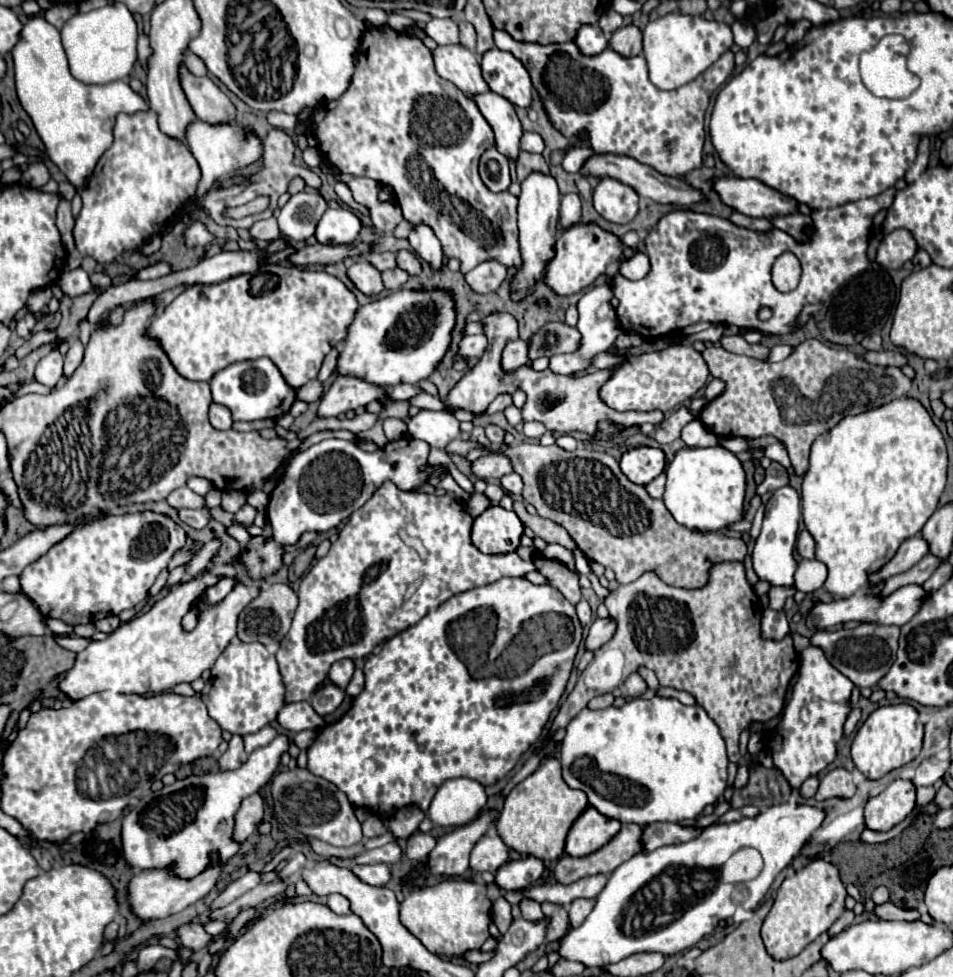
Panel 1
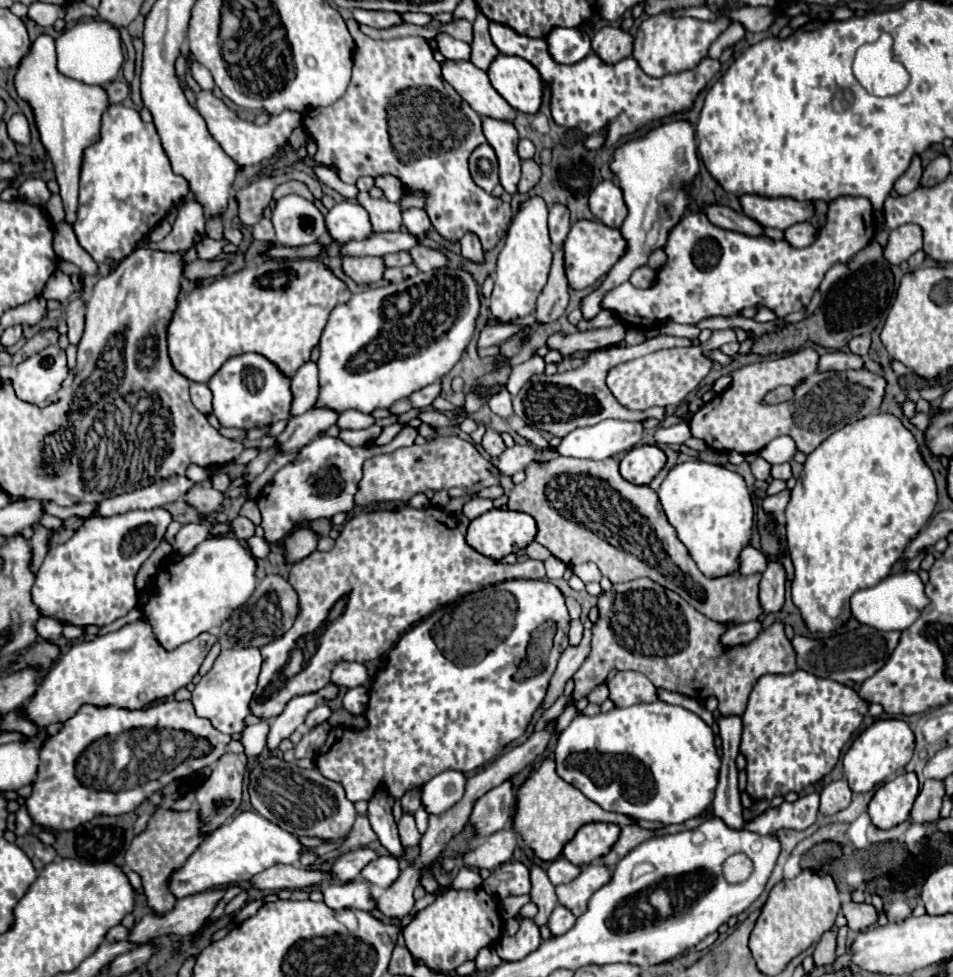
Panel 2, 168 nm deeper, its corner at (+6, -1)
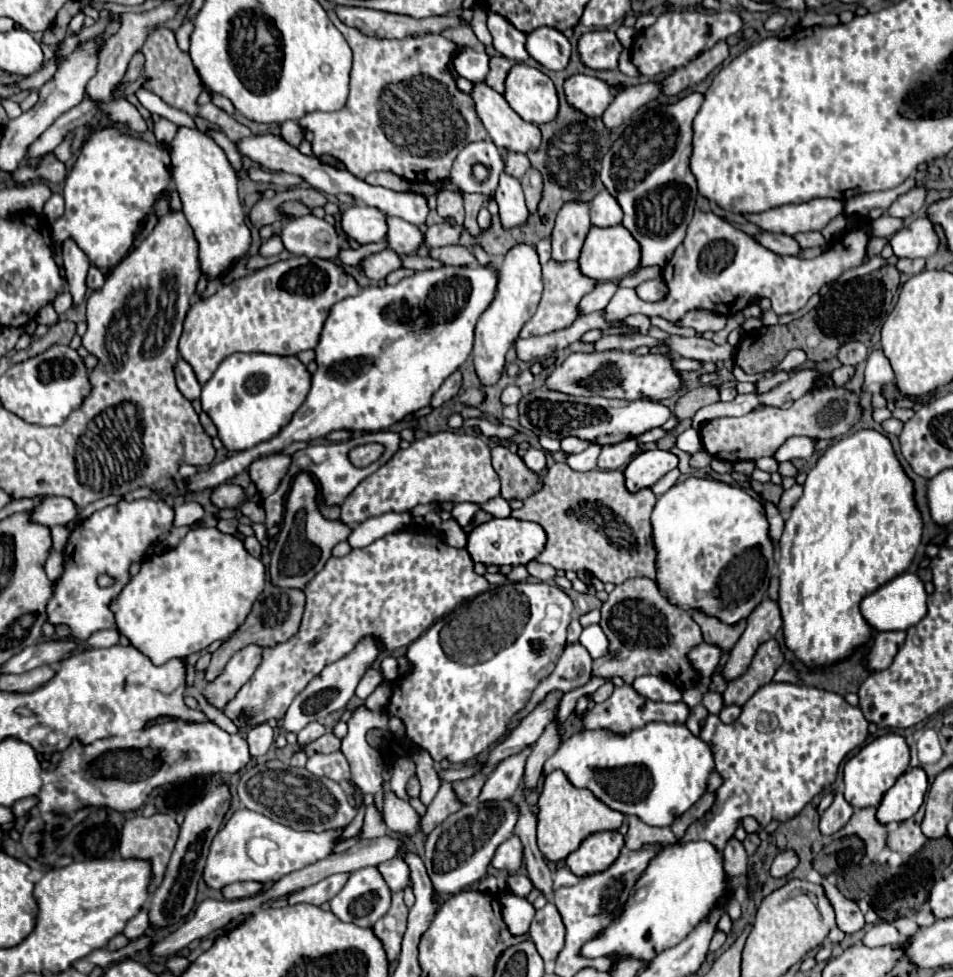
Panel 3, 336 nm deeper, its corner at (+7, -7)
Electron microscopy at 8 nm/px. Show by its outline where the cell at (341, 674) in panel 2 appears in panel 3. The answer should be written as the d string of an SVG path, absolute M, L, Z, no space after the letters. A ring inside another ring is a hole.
M369 667L369 669L365 671L365 675L361 677L361 681L359 681L359 685L357 685L357 689L355 689L355 695L357 695L359 699L367 699L381 681L383 681L383 679L381 679L381 671Z

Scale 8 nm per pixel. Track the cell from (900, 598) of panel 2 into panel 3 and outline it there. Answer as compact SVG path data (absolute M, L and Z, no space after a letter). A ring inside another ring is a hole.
M901 573L861 601L861 613L875 631L907 631L927 615L927 593L915 573Z

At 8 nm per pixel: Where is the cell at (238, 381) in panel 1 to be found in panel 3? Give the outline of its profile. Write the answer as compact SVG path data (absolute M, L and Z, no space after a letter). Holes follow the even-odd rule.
M233 353L203 385L201 407L215 423L223 445L229 451L245 451L277 435L303 405L309 387L311 375L297 357Z

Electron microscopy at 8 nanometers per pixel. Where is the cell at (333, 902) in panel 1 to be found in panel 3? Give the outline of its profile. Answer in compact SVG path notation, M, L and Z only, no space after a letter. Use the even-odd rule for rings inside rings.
M365 867L353 871L345 887L329 901L331 911L349 923L359 927L373 927L383 917L391 903L391 891L377 867Z

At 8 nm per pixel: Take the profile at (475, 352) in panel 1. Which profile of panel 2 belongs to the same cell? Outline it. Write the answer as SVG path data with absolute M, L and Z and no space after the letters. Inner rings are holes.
M494 325L494 327L486 327L480 333L478 339L478 347L490 347L490 345L502 345L504 341L508 341L512 335L518 335L522 331L526 331L528 325Z

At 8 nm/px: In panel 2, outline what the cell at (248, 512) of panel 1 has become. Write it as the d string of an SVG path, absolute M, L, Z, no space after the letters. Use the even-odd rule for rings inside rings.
M236 517L234 521L232 521L232 525L234 525L234 533L236 533L236 537L240 539L240 541L246 541L246 539L250 539L252 535L254 535L254 523L250 521L250 519L246 519L246 517Z

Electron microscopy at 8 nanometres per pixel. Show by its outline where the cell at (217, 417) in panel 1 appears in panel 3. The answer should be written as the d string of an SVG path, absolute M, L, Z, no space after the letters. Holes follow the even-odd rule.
M179 359L177 367L175 367L175 377L177 377L177 387L179 387L179 391L183 393L185 399L195 401L195 399L201 397L201 385L199 385L191 365L185 363L183 359Z

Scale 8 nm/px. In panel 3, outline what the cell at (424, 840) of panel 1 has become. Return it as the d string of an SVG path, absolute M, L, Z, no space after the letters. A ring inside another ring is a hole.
M387 791L383 817L385 817L385 825L405 839L411 839L417 833L417 827L419 827L417 811L409 805L409 801L397 799L391 791Z

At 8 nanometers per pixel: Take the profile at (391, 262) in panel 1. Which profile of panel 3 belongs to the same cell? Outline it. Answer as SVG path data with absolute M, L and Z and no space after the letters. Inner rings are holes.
M417 253L415 255L403 255L401 263L403 263L403 267L413 269L413 271L427 271L427 269L435 269L441 265L441 263L435 263L431 257L417 255Z

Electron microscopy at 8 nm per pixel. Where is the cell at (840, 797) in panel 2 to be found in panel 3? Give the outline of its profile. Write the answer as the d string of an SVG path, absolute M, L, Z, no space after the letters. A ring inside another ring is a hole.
M837 793L833 803L825 809L825 813L821 815L821 833L825 837L837 833L853 815L853 807L847 803L847 799L843 797L843 793Z

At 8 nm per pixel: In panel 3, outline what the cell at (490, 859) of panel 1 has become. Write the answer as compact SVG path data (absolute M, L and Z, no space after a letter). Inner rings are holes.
M515 835L509 837L507 841L503 841L497 847L497 851L495 851L493 859L491 859L491 867L503 869L507 873L519 871L521 863L523 863L523 847L521 847L521 843L519 843L519 839Z

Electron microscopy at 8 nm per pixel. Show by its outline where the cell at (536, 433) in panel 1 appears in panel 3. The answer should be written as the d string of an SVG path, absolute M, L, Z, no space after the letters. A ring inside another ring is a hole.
M589 445L583 453L571 453L565 457L565 463L571 465L575 471L591 471L597 467L597 457L599 457L601 447L599 445Z

